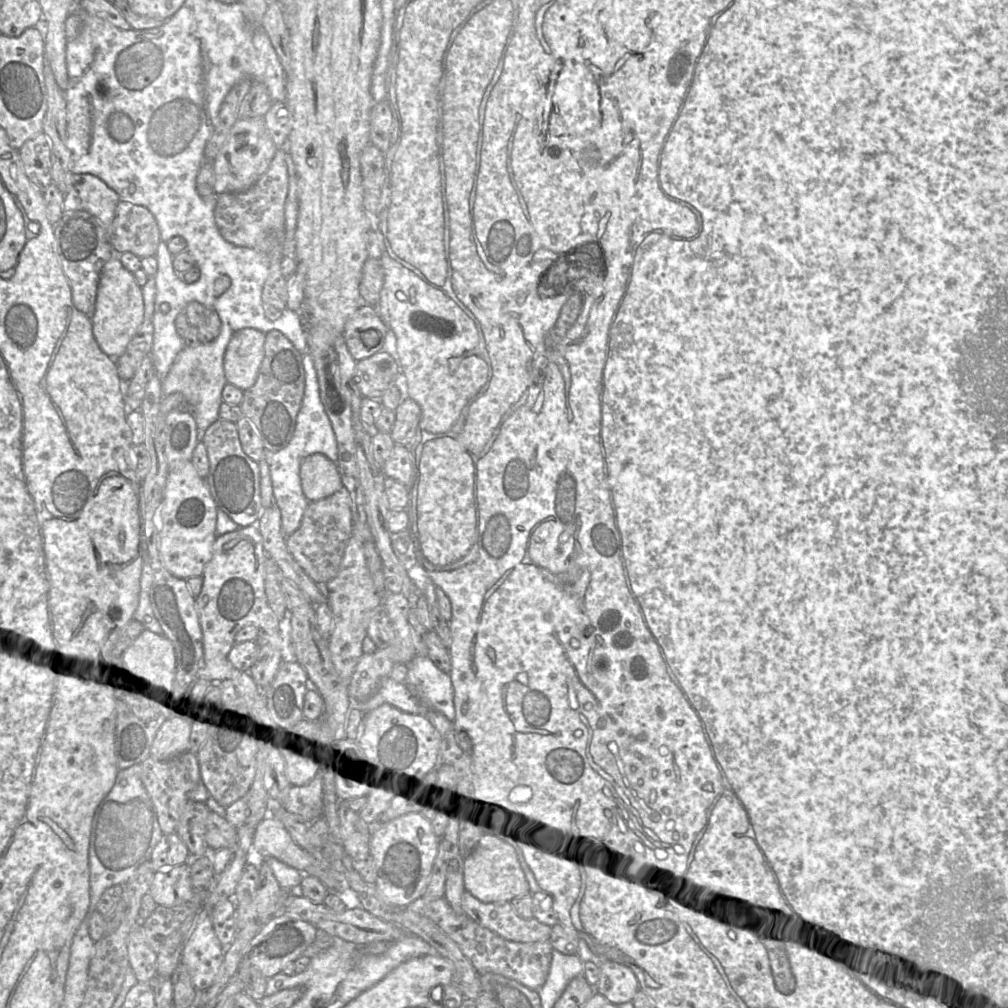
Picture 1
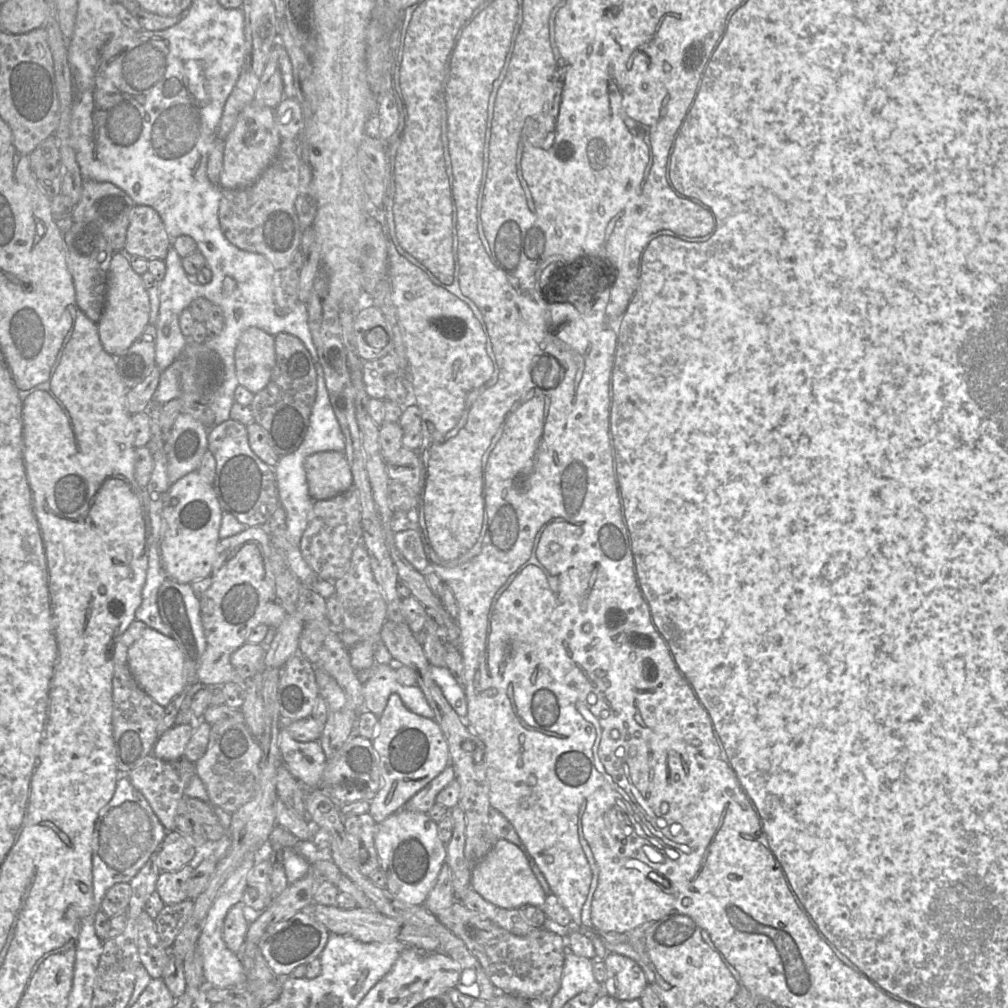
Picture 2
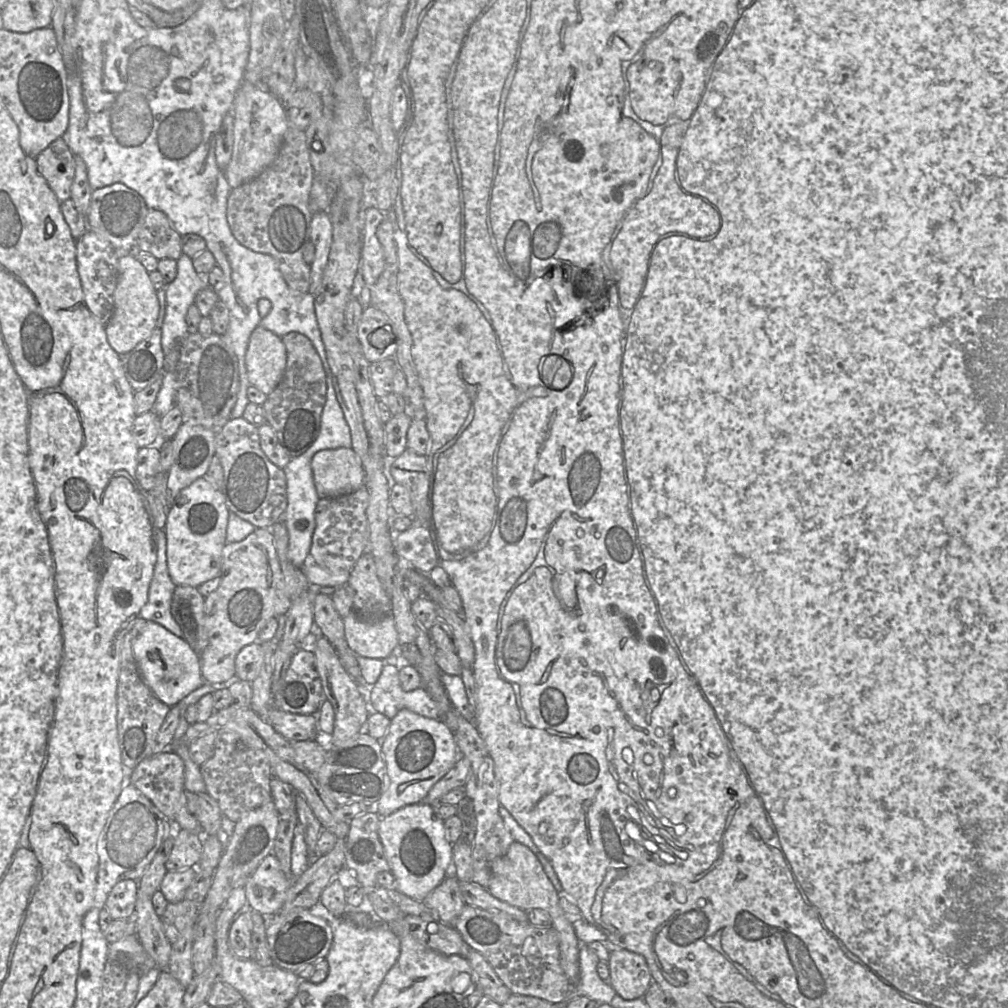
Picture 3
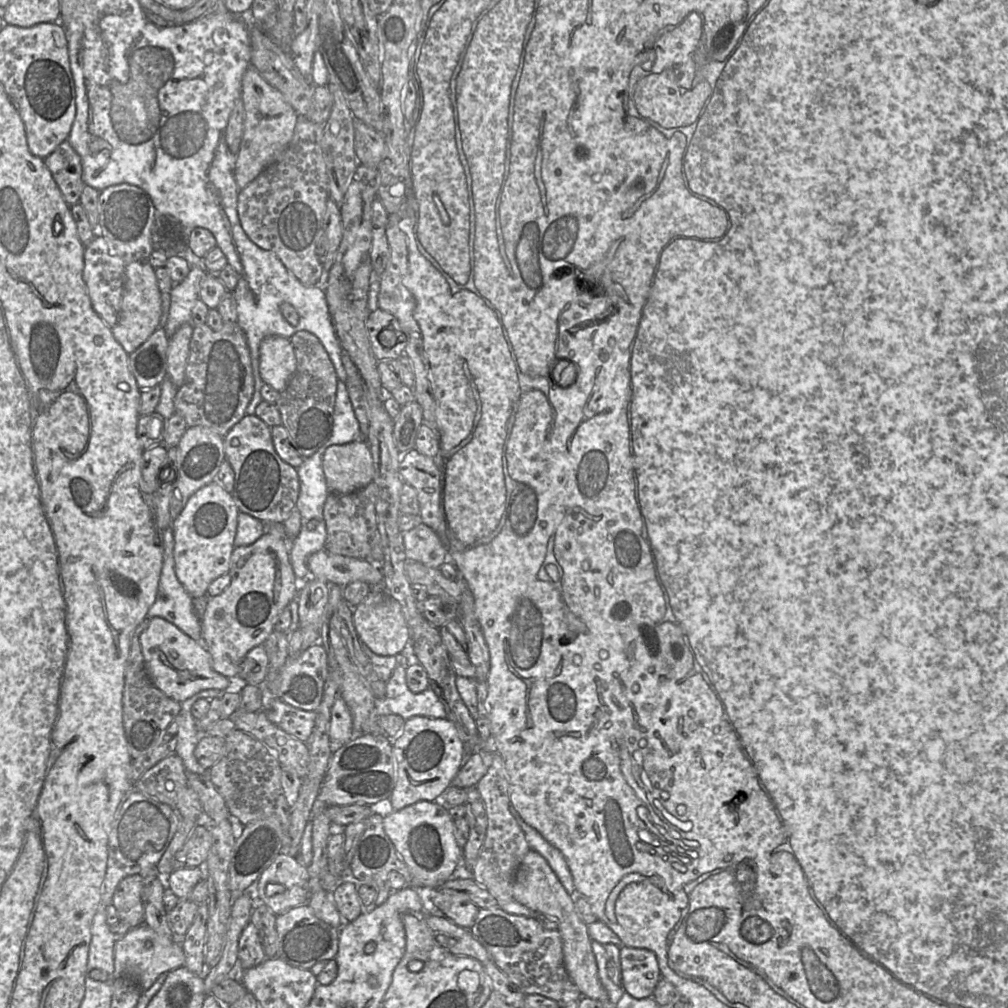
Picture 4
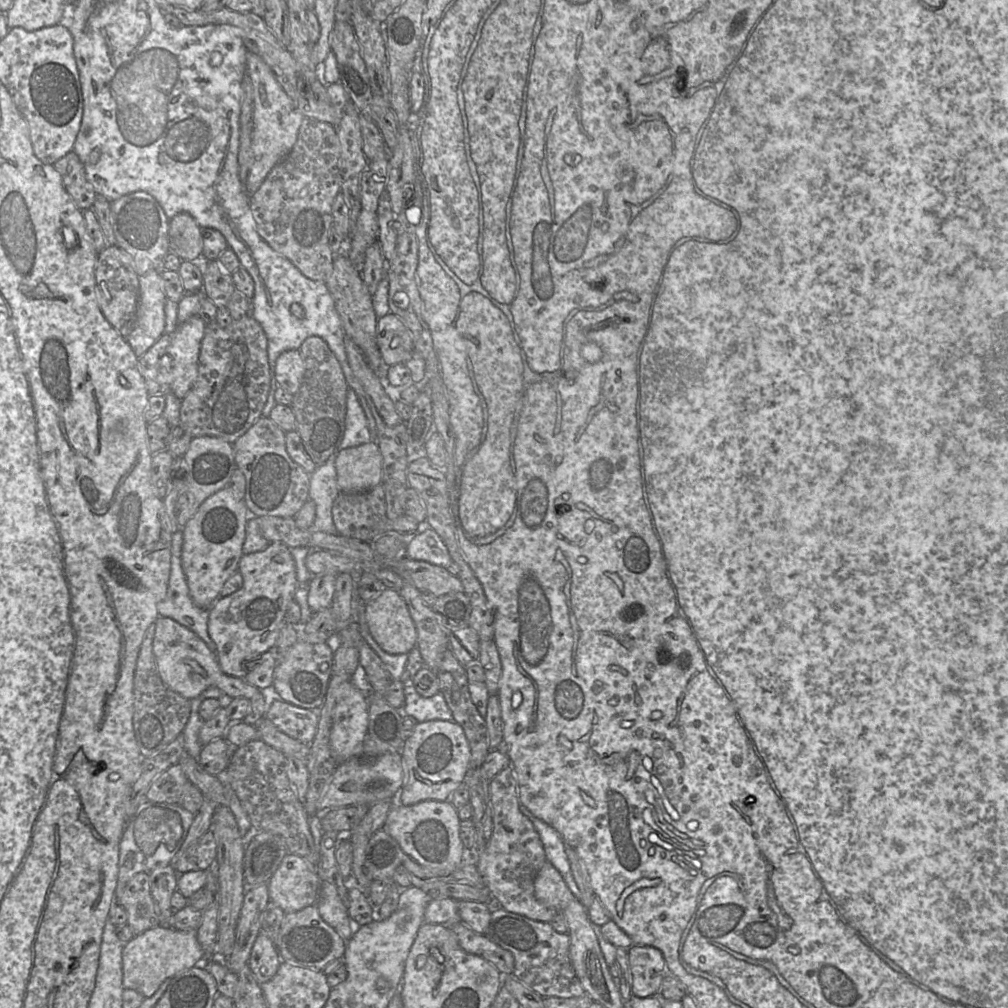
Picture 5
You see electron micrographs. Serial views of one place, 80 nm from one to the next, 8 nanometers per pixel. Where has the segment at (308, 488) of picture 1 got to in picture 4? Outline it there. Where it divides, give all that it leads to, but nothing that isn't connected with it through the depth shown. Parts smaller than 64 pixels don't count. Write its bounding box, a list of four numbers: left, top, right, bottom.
[322,440,373,494]

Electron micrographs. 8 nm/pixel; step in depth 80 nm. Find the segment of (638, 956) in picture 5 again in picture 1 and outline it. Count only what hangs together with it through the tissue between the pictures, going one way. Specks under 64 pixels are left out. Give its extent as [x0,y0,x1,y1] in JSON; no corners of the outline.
[595,961,640,1006]

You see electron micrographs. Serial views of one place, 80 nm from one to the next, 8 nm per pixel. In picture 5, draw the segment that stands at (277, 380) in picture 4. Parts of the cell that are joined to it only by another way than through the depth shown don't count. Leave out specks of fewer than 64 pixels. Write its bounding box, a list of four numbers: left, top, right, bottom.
[273,350,305,394]

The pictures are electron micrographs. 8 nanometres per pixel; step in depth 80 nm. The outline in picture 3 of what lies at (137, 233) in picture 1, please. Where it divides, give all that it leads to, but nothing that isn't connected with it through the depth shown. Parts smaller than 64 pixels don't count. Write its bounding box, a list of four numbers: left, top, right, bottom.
[138,208,183,260]

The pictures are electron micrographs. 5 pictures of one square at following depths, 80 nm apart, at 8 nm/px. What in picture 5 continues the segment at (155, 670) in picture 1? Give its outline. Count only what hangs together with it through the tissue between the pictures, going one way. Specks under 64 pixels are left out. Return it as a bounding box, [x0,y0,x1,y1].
[152,617,262,700]

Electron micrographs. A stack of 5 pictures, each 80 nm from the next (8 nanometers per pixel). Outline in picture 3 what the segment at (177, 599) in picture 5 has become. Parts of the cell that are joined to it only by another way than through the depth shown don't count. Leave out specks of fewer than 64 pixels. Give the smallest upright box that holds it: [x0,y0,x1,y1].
[139,530,182,638]

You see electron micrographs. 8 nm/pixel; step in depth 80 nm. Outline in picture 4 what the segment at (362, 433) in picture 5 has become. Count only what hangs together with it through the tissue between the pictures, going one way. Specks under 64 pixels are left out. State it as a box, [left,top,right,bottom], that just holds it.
[327,381,363,446]

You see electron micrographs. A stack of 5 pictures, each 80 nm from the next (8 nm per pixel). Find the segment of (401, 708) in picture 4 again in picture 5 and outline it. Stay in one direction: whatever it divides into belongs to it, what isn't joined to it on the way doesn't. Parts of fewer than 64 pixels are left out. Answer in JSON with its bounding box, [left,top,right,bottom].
[401,670,454,722]

